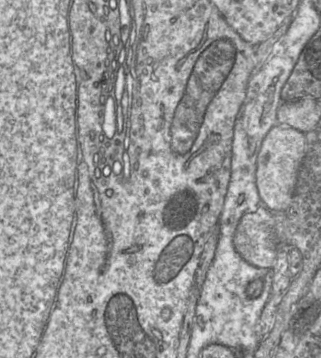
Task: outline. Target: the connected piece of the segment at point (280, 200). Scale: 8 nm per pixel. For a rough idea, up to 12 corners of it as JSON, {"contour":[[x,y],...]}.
{"contour":[[275,125],[257,157],[262,205],[287,211],[305,153],[305,133]]}

